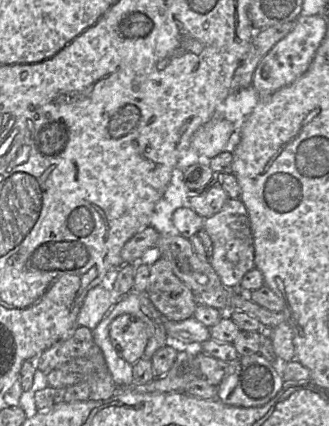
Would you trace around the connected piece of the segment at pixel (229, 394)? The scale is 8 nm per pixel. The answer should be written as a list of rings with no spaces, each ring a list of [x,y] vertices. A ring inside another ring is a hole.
[[[260,354],[239,356],[228,363],[231,363],[231,371],[217,389],[217,398],[223,404],[240,408],[260,407],[275,398],[285,386],[278,364],[269,362]]]

